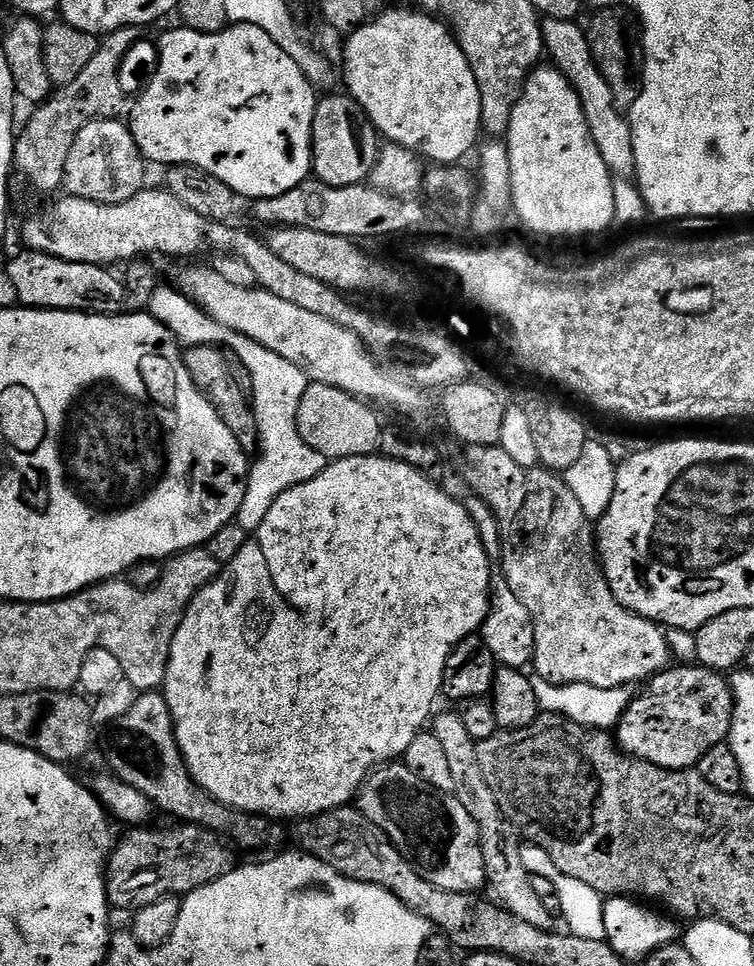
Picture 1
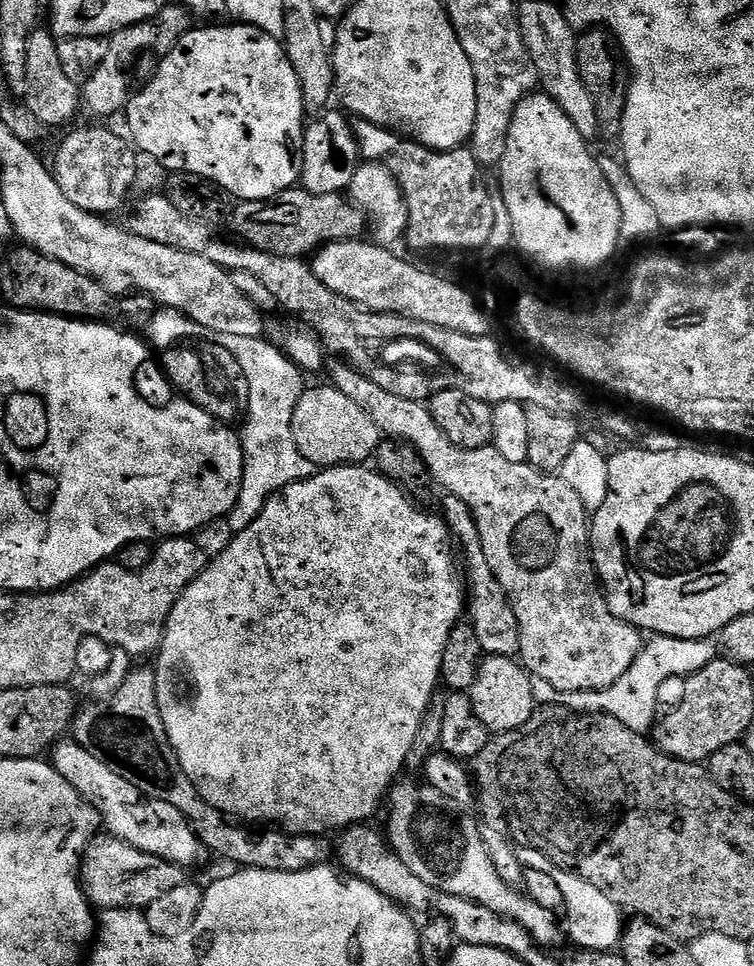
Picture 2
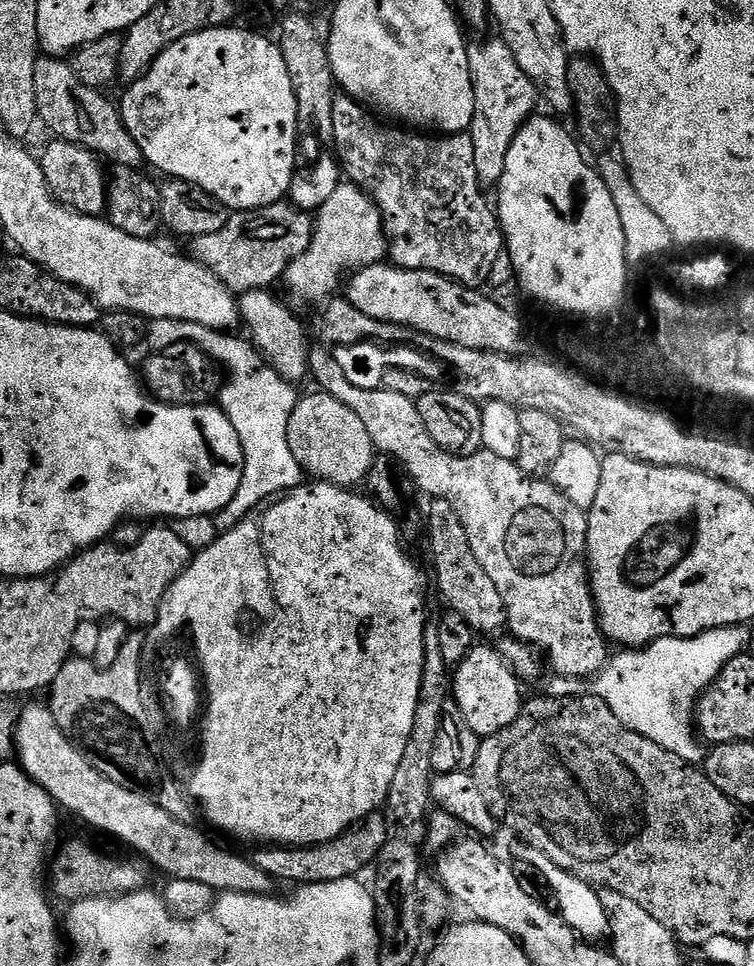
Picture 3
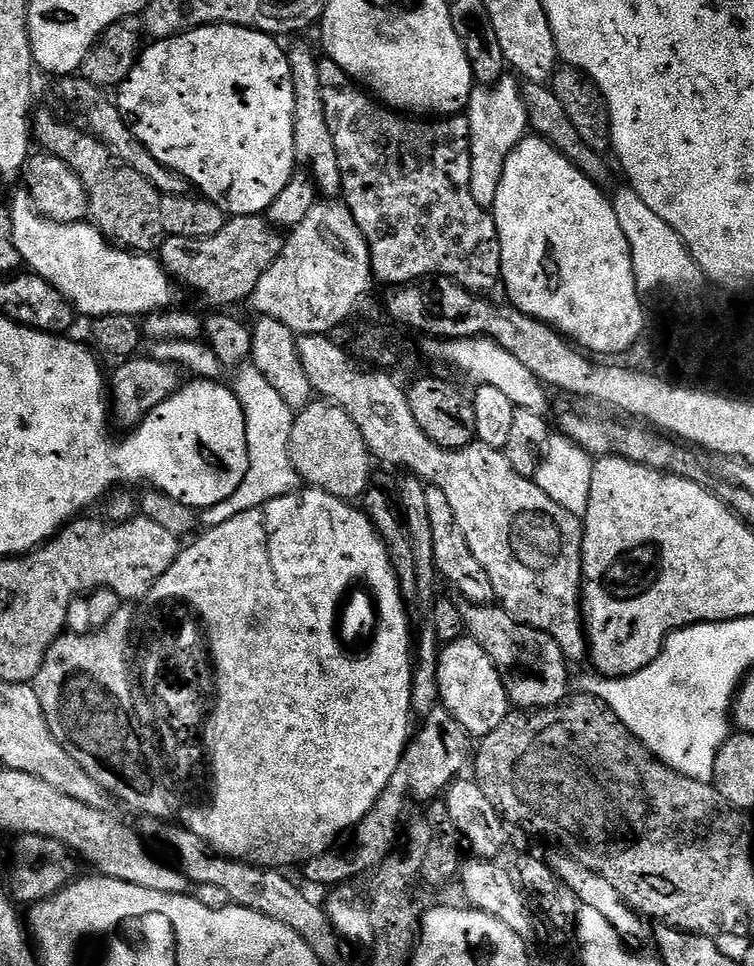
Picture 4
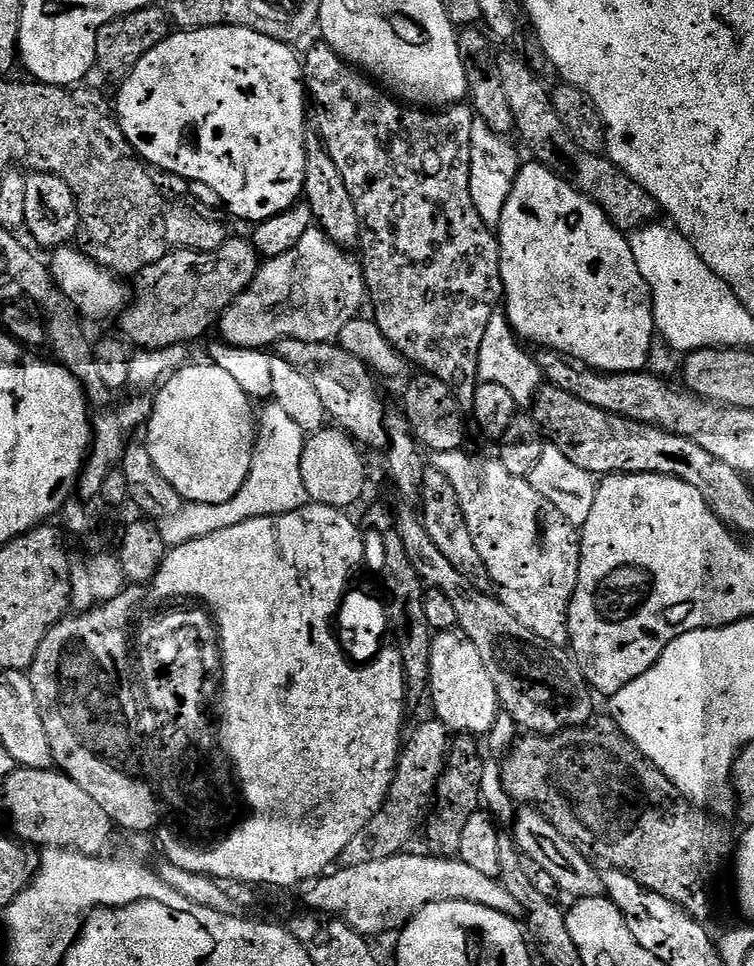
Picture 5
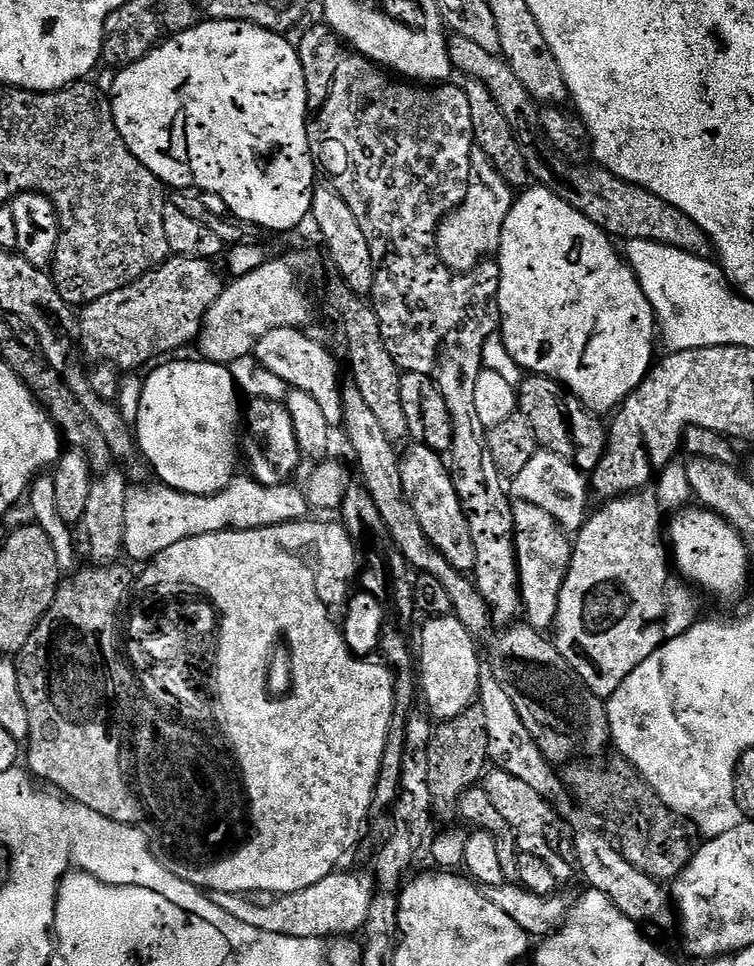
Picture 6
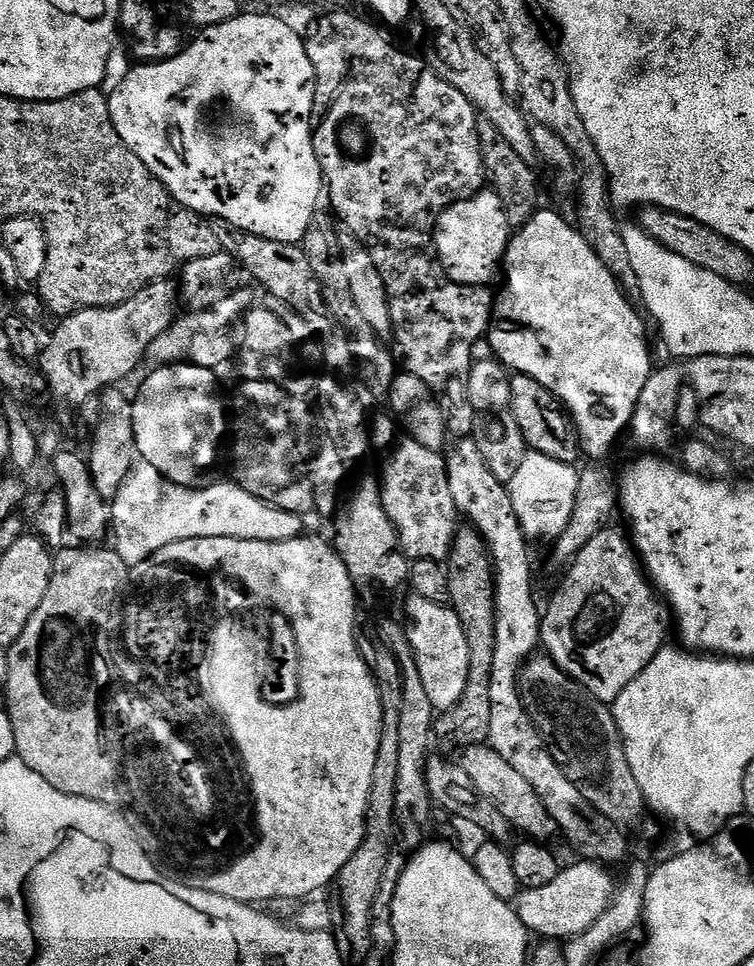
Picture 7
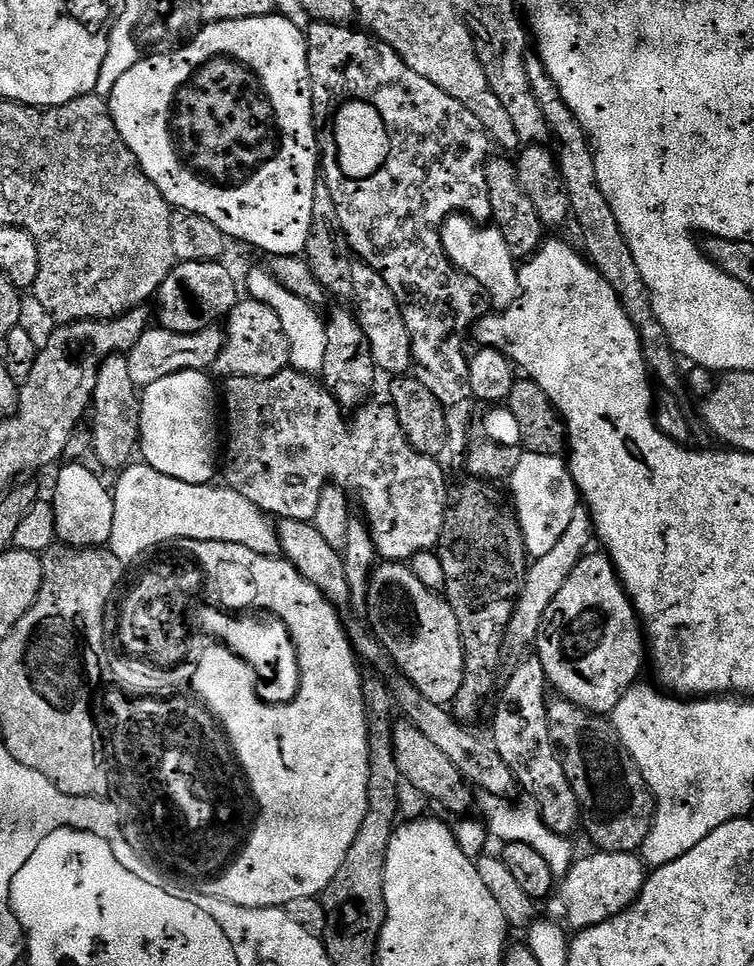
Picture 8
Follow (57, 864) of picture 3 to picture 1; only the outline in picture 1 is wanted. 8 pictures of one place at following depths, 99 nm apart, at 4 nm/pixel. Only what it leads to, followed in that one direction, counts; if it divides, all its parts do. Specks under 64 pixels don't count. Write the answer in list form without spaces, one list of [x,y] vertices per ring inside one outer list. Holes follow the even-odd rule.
[[[197,824],[173,825],[165,832],[155,832],[152,826],[141,827],[113,847],[106,865],[108,903],[113,909],[137,910],[165,896],[183,898],[232,871],[233,849],[221,837]]]

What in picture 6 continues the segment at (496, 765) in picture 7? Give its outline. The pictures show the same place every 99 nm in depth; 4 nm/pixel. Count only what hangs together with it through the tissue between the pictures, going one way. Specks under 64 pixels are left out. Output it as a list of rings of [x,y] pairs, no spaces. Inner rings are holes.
[[[493,767],[485,771],[482,777],[482,787],[486,790],[486,794],[490,794],[494,806],[502,813],[502,818],[510,822],[516,835],[516,846],[520,852],[535,854],[538,858],[542,858],[542,862],[550,866],[558,882],[577,879],[578,868],[573,829],[569,821],[558,815],[548,800],[542,798],[538,790],[534,790],[534,786],[522,782],[522,778],[514,778],[514,774]]]

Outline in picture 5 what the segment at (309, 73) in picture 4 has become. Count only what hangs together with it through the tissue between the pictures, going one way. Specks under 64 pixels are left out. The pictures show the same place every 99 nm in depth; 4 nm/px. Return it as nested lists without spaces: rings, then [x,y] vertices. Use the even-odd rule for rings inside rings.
[[[305,135],[304,149],[306,150],[306,178],[303,199],[310,206],[315,227],[321,228],[339,248],[352,250],[356,243],[356,247],[361,243],[362,229],[358,210],[354,206],[354,198],[350,198],[350,190],[346,190],[346,178],[342,178],[342,170],[334,166],[334,158],[330,158],[324,141],[319,135]]]

